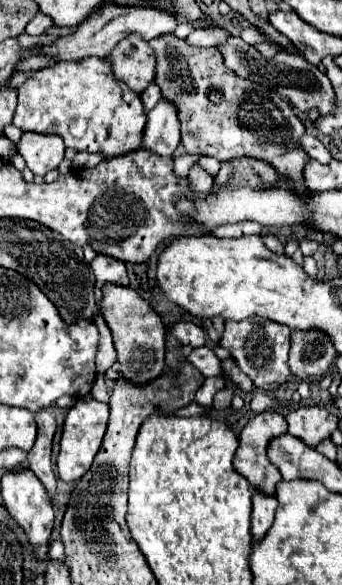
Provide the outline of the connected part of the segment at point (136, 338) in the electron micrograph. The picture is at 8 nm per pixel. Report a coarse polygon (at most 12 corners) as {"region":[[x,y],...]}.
{"region":[[103,287],[123,377],[165,371],[165,325],[131,287]]}

